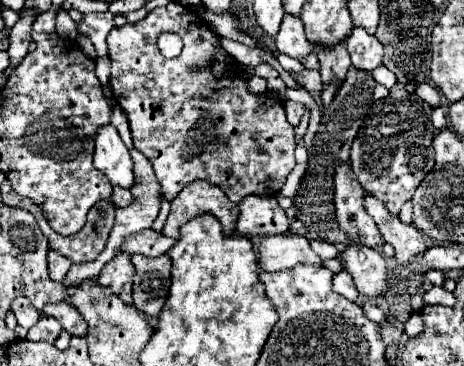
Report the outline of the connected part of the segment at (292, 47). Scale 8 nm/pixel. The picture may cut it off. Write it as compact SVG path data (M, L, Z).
M284 16L280 32L276 36L276 48L296 60L306 58L310 52L316 52L316 44L312 44L304 36L304 24L296 16Z

